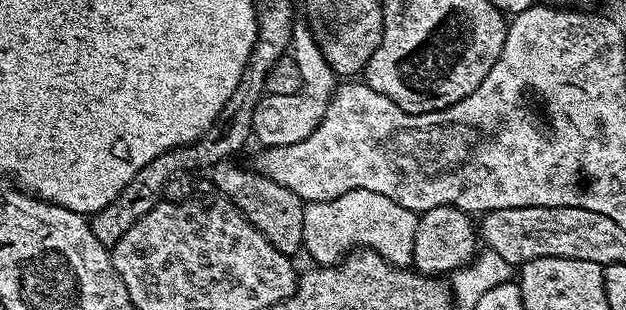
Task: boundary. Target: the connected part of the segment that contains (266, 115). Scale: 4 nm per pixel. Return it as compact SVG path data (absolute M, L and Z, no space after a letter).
M307 20L295 22L291 48L302 71L304 88L294 95L265 95L258 107L254 107L252 137L260 140L259 144L264 147L286 147L302 143L302 139L306 139L306 135L313 133L320 125L329 103L332 102L332 95L338 88L337 75L316 46L316 38L312 36Z

